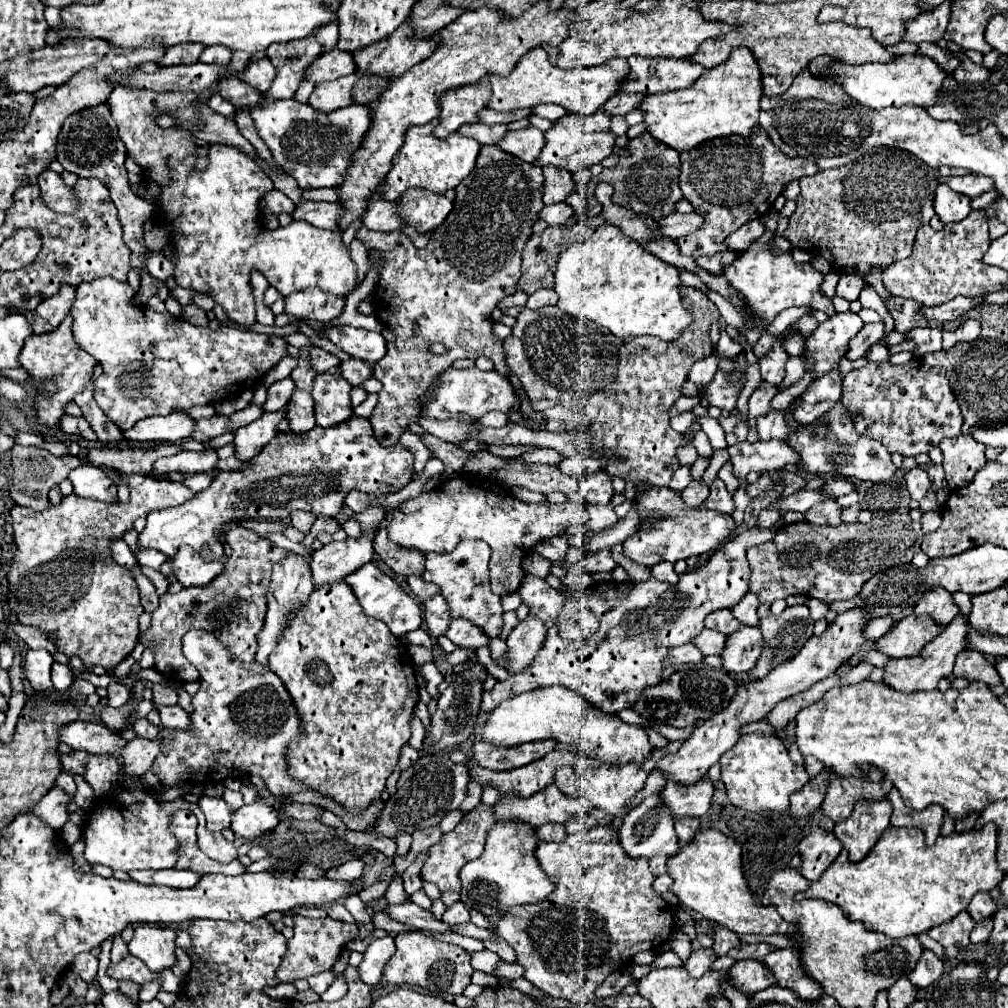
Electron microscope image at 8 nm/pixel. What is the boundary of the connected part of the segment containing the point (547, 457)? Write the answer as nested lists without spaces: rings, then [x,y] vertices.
[[[538,448],[538,450],[534,450],[534,452],[522,454],[520,460],[524,460],[524,462],[546,462],[546,464],[550,464],[550,466],[558,466],[558,464],[564,460],[564,456],[558,454],[558,452],[552,450],[552,448]]]

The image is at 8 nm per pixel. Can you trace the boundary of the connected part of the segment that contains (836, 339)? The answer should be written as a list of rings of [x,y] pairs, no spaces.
[[[854,312],[834,314],[830,320],[822,322],[816,332],[806,338],[806,348],[802,354],[806,372],[812,372],[812,378],[816,380],[834,370],[846,354],[848,342],[860,332],[862,326],[864,322]]]

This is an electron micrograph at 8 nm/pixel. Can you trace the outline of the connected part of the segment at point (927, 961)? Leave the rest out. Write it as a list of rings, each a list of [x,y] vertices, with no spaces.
[[[924,950],[918,966],[914,968],[914,972],[908,974],[908,980],[916,986],[916,988],[926,988],[930,986],[940,974],[942,974],[944,962],[930,950]]]

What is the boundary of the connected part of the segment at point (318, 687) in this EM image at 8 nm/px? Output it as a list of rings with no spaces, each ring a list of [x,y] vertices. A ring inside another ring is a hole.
[[[338,582],[332,586],[322,586],[318,590],[314,590],[308,598],[308,602],[304,604],[304,608],[300,612],[296,612],[290,618],[290,624],[282,636],[282,642],[278,642],[276,652],[270,656],[270,670],[274,674],[278,674],[278,678],[284,682],[288,694],[292,694],[292,702],[300,712],[302,718],[302,734],[298,740],[294,740],[288,746],[286,752],[286,762],[288,762],[288,774],[302,782],[306,788],[318,792],[320,796],[326,796],[330,800],[334,800],[338,806],[342,806],[344,810],[352,812],[352,814],[360,814],[362,810],[366,810],[370,806],[372,800],[378,800],[384,786],[386,786],[386,778],[392,774],[394,766],[398,764],[398,754],[400,748],[410,740],[410,720],[414,718],[414,706],[418,702],[418,686],[416,686],[416,676],[414,676],[414,662],[406,650],[406,644],[402,644],[394,634],[390,634],[390,628],[380,622],[374,620],[370,616],[364,614],[362,606],[358,606],[358,600],[354,598],[350,586],[346,582]]]

